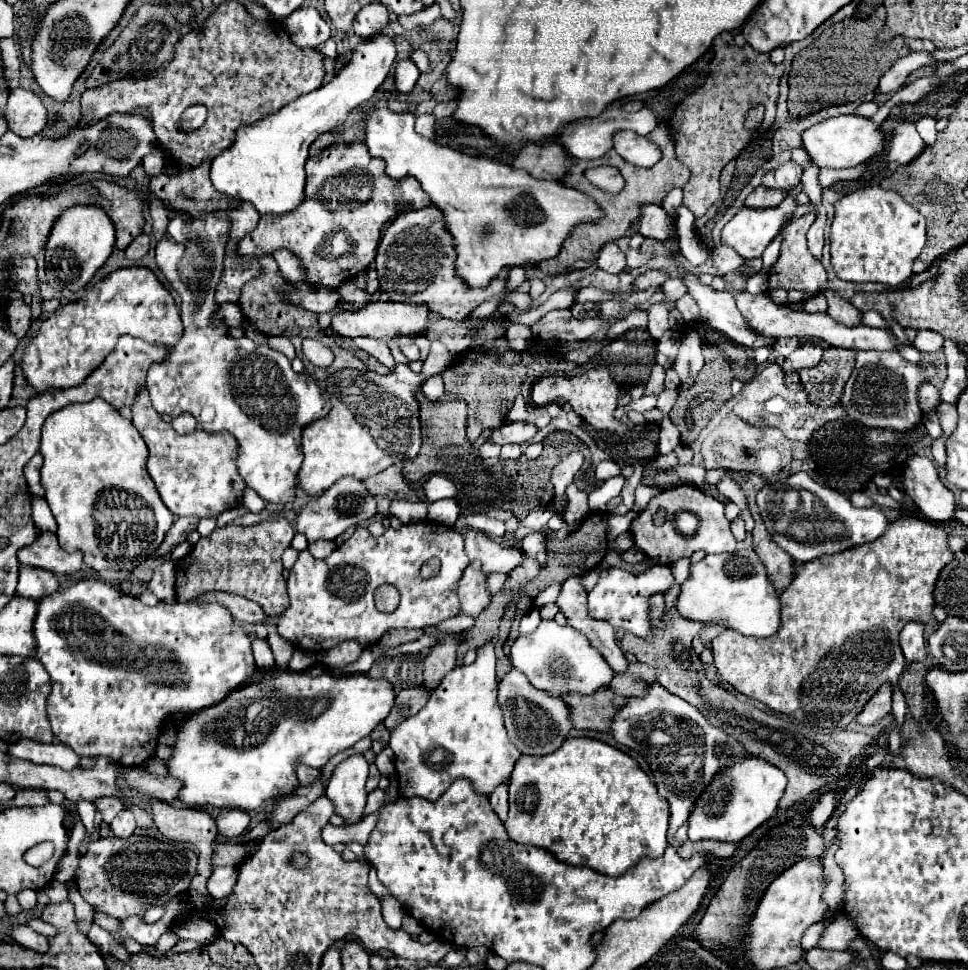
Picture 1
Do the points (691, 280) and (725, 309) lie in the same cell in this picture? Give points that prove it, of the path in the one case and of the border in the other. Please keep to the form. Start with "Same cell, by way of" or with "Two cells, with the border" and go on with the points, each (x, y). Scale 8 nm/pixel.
Same cell, by way of (706, 299)

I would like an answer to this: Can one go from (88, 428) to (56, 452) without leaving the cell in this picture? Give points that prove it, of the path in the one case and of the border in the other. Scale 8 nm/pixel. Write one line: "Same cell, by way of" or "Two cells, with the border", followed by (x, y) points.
Same cell, by way of (50, 445)

